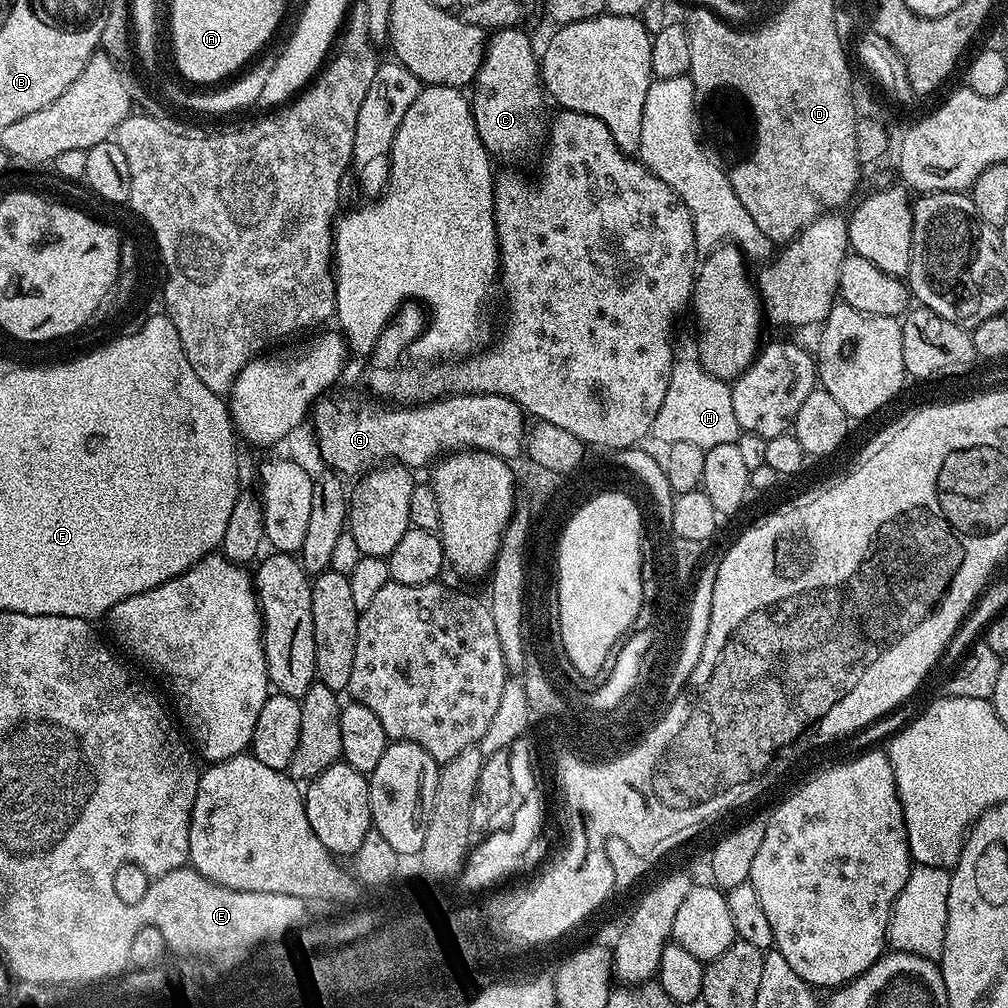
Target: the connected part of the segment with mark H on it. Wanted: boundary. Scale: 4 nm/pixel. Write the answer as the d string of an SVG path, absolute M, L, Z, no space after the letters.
M695 359L677 361L672 368L665 401L652 424L651 437L666 446L674 442L689 442L707 450L735 443L740 433L738 420L734 415L731 387L711 375Z

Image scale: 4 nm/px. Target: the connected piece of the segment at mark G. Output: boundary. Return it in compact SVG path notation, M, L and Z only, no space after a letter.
M335 392L316 401L310 424L312 420L316 427L321 458L331 471L344 478L359 477L381 462L395 462L413 470L427 469L437 458L453 450L493 452L512 462L516 451L526 444L524 409L498 394L449 394L439 400L393 406L376 398L363 400L352 392Z

